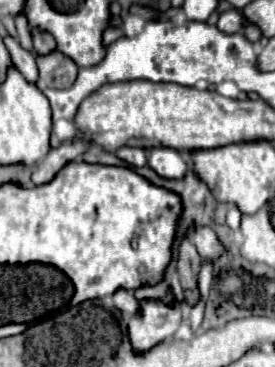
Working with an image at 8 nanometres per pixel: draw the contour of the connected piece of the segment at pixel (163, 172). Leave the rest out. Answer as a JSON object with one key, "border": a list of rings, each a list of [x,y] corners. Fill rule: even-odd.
{"border":[[[150,148],[148,166],[164,178],[182,178],[188,170],[182,154],[174,148]]]}

